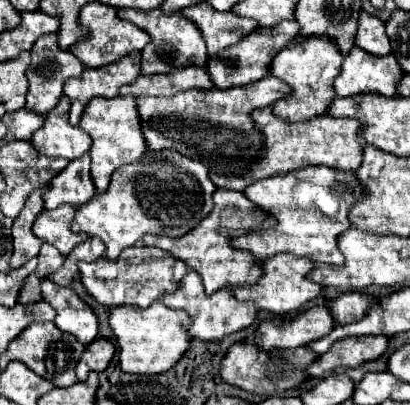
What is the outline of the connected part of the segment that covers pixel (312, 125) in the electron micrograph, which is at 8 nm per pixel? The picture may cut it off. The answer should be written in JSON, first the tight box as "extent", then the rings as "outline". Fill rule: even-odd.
{"extent":[230,107,362,191],"outline":[[[272,107],[258,109],[252,113],[254,123],[264,135],[264,153],[254,165],[250,165],[250,173],[244,177],[232,179],[230,189],[244,191],[254,181],[260,181],[264,177],[280,175],[280,173],[290,173],[296,169],[304,169],[310,165],[326,165],[334,169],[346,169],[346,171],[356,171],[362,165],[362,123],[358,119],[336,119],[330,115],[316,117],[314,121],[304,121],[304,123],[290,123],[282,121],[272,113]]]}

